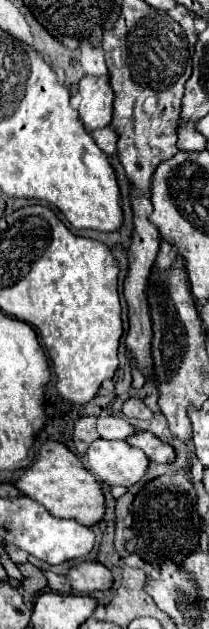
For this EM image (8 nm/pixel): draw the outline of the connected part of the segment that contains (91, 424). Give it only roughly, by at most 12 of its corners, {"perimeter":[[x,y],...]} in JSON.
{"perimeter":[[95,416],[75,424],[73,442],[81,456],[99,438]]}

